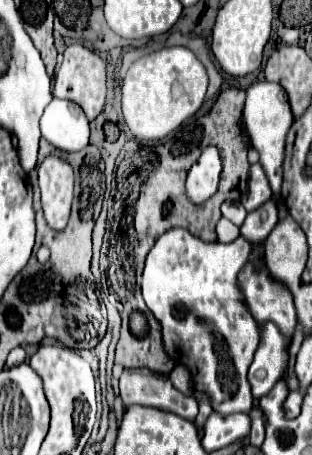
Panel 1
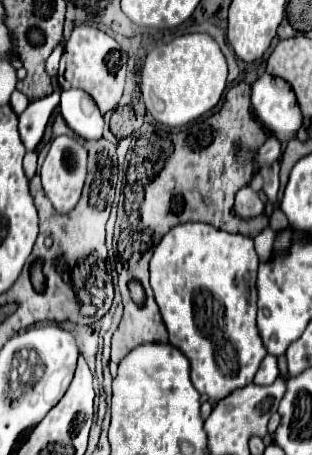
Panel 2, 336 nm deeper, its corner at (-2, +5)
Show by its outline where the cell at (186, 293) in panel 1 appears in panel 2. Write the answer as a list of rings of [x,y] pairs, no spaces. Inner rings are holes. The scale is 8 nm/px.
[[[204,222],[174,226],[156,246],[150,260],[150,286],[166,322],[170,342],[190,358],[192,382],[200,394],[210,398],[210,402],[216,402],[230,394],[230,390],[254,380],[262,358],[268,354],[256,328],[257,270],[258,254],[252,238],[222,232]]]

